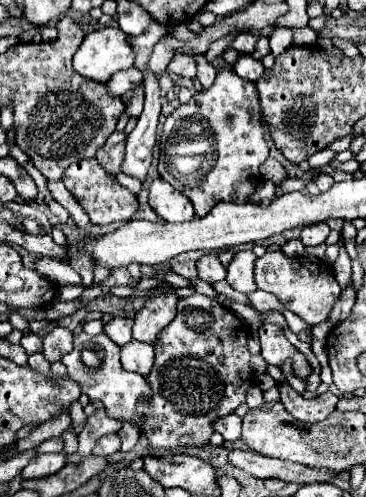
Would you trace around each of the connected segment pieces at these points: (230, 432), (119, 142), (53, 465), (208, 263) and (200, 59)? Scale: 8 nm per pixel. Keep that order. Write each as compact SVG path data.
M229 414L225 418L219 418L213 424L215 432L219 432L227 442L235 442L241 438L241 418L237 414Z
M113 132L109 140L97 150L97 156L95 156L99 164L115 176L117 172L121 172L121 160L125 158L125 140L127 140L125 132Z
M37 454L37 456L21 470L21 480L51 476L53 472L61 470L65 464L67 464L65 454Z
M217 254L203 256L197 262L197 272L199 272L199 278L205 280L205 282L209 282L209 284L215 284L219 280L225 280L225 276L227 276L227 268L219 262Z
M195 54L193 60L197 64L197 78L199 78L199 82L203 84L203 90L205 90L205 88L209 88L213 84L213 80L217 76L217 70L207 62L205 54Z

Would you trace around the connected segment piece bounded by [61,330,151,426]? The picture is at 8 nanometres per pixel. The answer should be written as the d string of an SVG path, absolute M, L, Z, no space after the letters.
M83 330L81 334L75 336L73 350L67 356L63 356L61 362L67 366L69 378L81 386L81 392L87 394L91 400L101 400L111 418L117 418L123 422L131 420L133 424L141 426L141 416L137 414L135 404L141 396L149 396L151 390L141 374L123 370L119 362L119 350L121 348L113 340L109 340L109 336L105 334L91 336Z

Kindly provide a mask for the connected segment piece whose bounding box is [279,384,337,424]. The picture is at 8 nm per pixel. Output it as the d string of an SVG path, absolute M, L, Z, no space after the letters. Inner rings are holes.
M281 384L279 392L281 392L281 402L287 408L287 412L305 424L315 424L315 422L323 420L325 416L329 416L329 412L335 410L335 402L337 402L337 398L333 394L331 396L323 394L317 398L303 398L295 390L291 390L291 386L287 386L287 384Z

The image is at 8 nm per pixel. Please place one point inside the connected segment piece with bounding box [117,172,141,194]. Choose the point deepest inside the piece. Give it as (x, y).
(131, 182)

